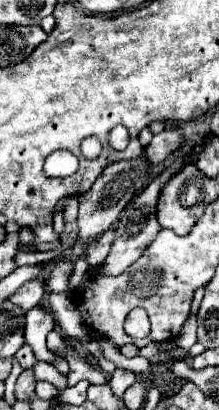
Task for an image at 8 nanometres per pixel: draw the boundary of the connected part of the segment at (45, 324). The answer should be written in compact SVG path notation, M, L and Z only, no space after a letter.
M33 307L27 311L25 315L25 331L23 331L23 337L25 337L25 343L33 349L35 357L39 361L49 361L57 367L59 373L67 375L69 373L69 365L65 359L61 357L55 357L47 345L45 345L45 337L47 333L55 327L55 319L49 311L45 311L43 307Z

